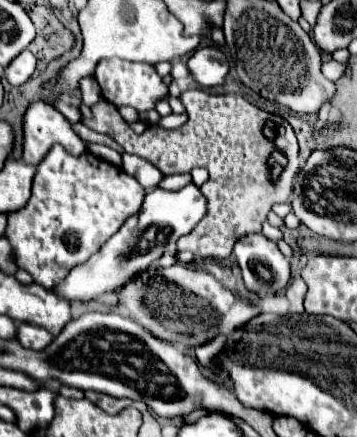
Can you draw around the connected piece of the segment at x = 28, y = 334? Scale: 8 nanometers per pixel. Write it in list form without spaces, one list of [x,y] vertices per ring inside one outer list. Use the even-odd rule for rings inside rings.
[[[17,323],[17,339],[23,347],[39,351],[39,349],[45,349],[53,341],[53,335],[47,333],[47,329],[43,329],[43,327]]]

